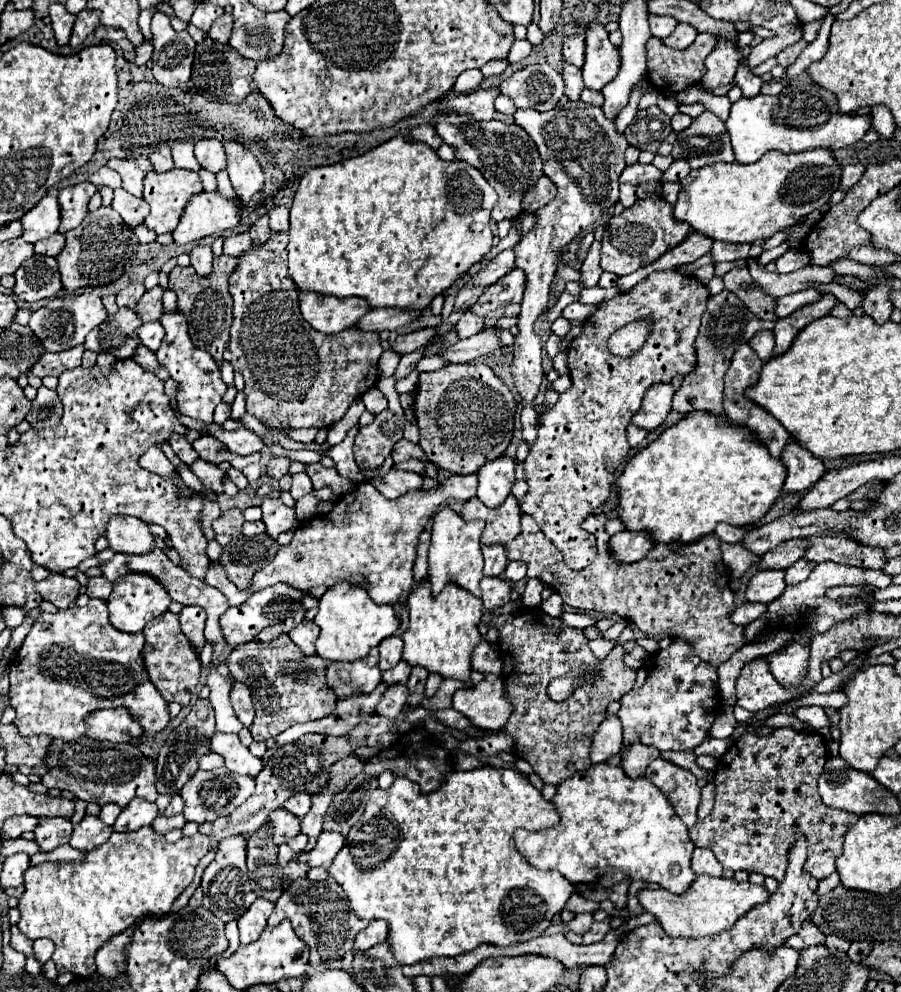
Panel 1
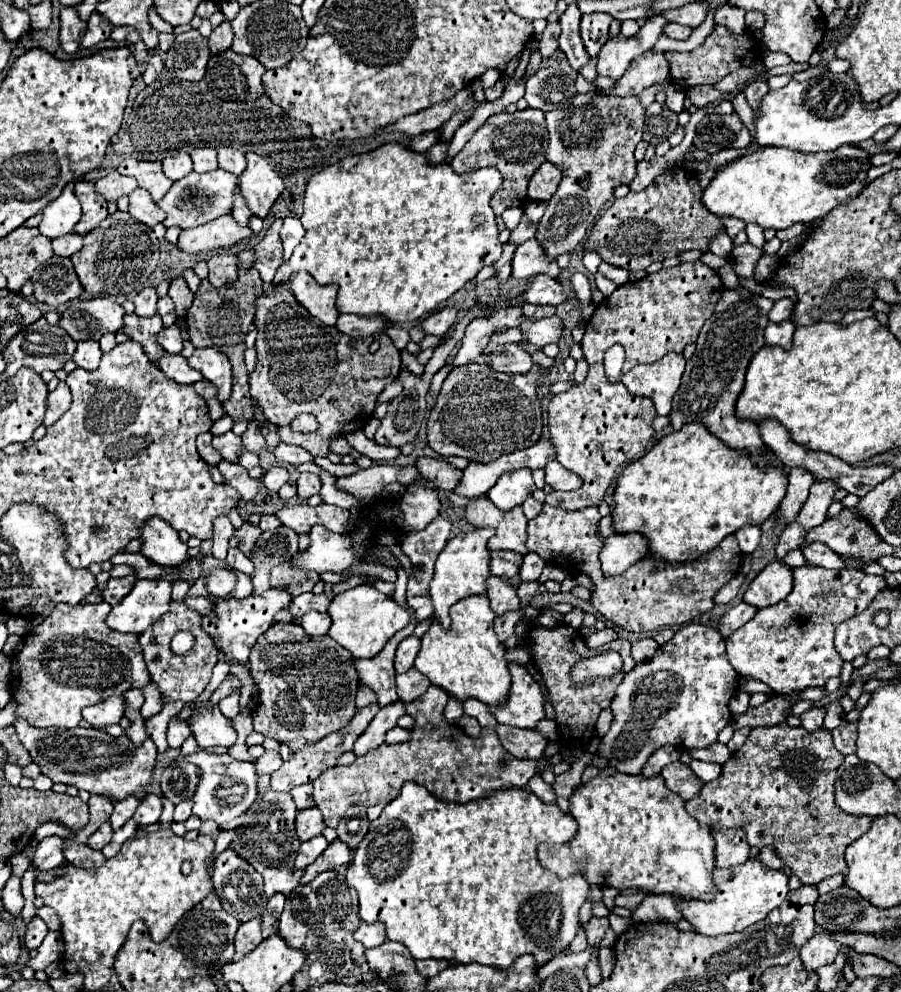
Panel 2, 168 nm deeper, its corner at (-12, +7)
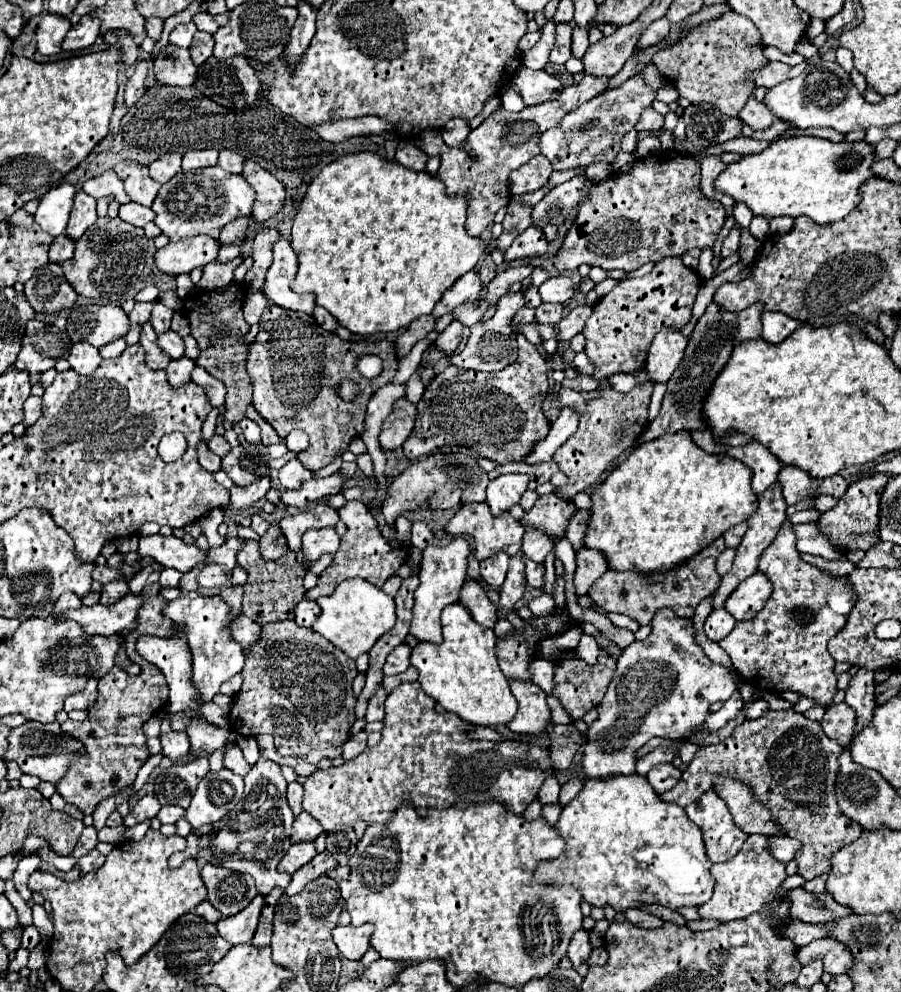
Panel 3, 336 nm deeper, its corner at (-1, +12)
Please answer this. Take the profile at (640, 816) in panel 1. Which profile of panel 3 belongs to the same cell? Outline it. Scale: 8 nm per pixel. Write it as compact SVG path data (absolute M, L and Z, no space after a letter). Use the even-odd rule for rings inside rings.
M617 774L587 780L583 790L563 808L555 830L567 842L567 856L541 862L535 870L535 882L549 886L571 884L591 906L611 906L615 912L623 912L645 904L661 904L669 910L679 910L683 906L701 906L713 894L715 880L709 872L711 860L705 854L701 830L687 820L681 806L659 800L645 776Z

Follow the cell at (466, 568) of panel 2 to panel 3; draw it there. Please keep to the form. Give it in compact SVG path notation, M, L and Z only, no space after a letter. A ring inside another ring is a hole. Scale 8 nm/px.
M455 538L449 546L427 546L423 550L423 560L421 560L421 570L419 570L419 588L415 590L415 604L413 604L413 622L409 628L409 634L417 638L419 642L433 642L441 644L441 624L439 616L441 610L453 602L457 602L459 590L465 584L467 576L467 556L471 554L469 544L465 538Z

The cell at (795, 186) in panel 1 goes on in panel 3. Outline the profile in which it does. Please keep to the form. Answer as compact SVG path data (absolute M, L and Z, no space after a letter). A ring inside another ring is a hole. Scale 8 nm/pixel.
M793 136L729 164L715 180L715 188L727 192L735 202L747 204L757 216L809 216L817 224L829 224L845 218L859 204L859 188L873 176L873 162L873 146L863 140L835 144L813 136Z

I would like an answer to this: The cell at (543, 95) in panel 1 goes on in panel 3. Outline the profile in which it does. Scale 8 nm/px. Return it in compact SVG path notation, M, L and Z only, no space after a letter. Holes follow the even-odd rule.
M523 66L517 70L513 84L521 90L523 102L527 106L535 106L535 104L553 100L563 90L563 84L553 74L547 74L545 70L529 70Z

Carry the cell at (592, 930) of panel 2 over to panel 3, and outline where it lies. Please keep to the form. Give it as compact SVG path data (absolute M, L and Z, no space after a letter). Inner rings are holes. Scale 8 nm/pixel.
M579 930L579 932L573 936L571 944L569 944L567 956L569 956L569 960L573 962L573 968L577 970L577 974L581 974L581 976L587 974L587 968L589 968L589 964L587 964L589 952L591 952L589 932L587 932L587 930Z

